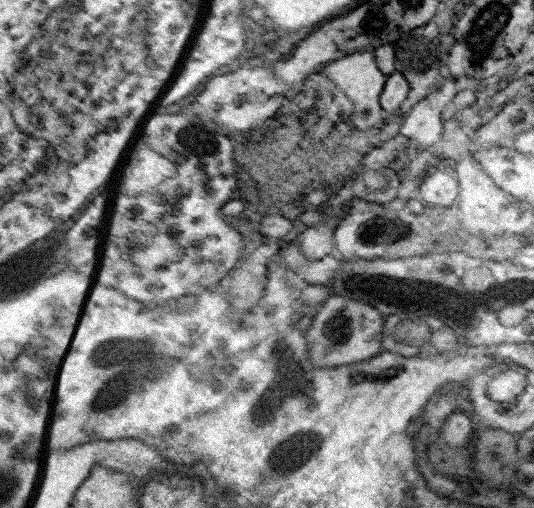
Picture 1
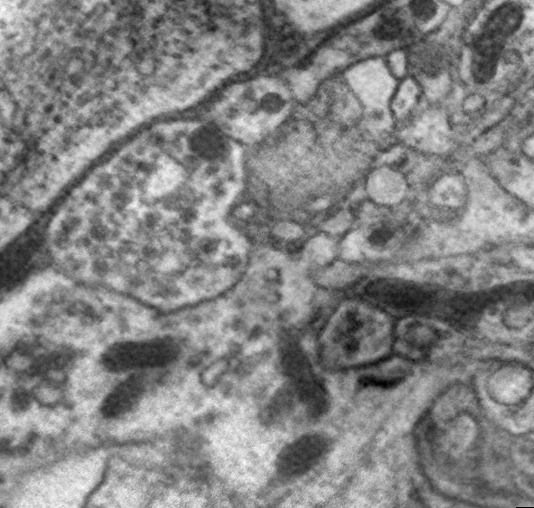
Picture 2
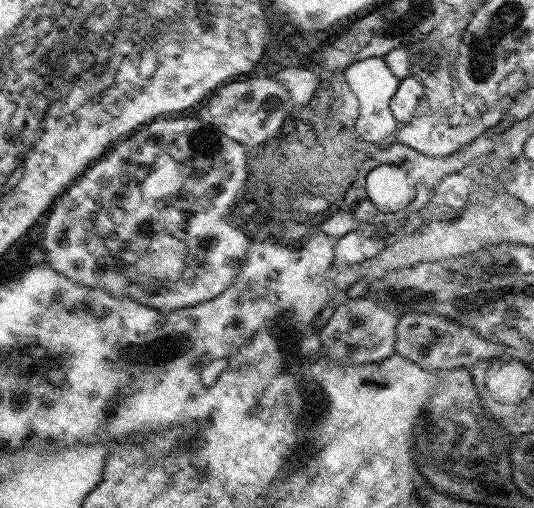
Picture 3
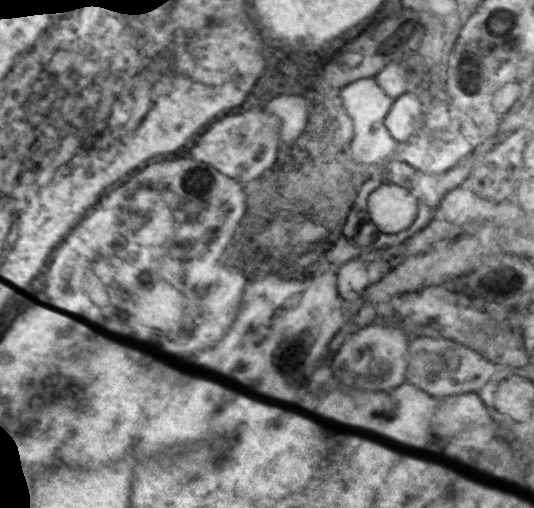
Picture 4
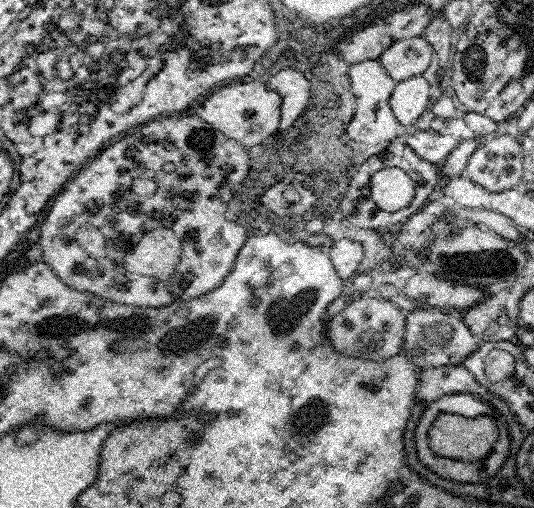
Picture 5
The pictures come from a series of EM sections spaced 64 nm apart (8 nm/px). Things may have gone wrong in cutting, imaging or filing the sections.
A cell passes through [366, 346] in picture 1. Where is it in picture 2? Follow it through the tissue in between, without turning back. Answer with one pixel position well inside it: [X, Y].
[357, 335]

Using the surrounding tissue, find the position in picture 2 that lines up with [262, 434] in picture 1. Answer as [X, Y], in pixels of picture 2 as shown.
[270, 437]

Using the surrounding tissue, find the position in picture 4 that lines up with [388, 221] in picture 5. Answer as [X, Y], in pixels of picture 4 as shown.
[391, 243]

